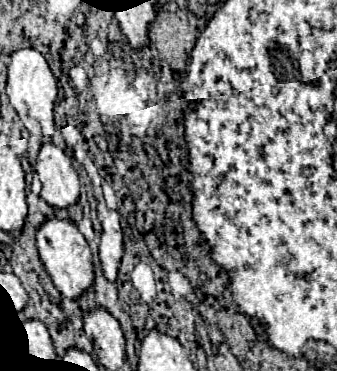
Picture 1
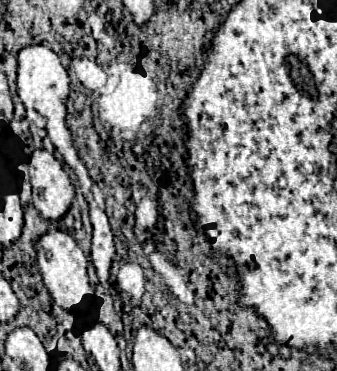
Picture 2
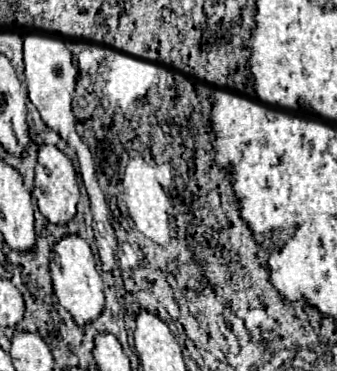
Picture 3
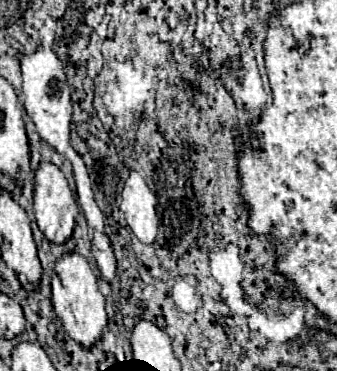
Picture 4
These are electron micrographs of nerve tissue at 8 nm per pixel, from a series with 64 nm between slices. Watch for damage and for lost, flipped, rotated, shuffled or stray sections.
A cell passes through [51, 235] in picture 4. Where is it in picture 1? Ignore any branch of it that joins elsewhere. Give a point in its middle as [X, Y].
[60, 181]

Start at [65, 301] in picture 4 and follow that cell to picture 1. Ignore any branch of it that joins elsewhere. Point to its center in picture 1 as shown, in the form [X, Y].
[64, 251]

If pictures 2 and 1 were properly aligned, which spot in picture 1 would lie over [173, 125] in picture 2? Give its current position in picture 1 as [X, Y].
[182, 122]

